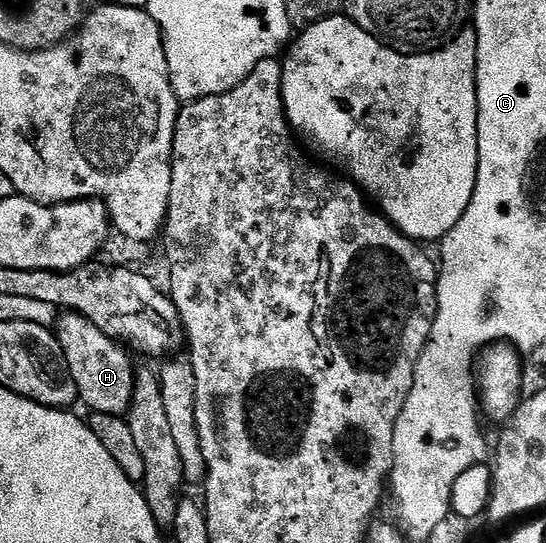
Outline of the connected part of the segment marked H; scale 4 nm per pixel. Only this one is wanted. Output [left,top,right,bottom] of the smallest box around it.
[54,313,136,415]

